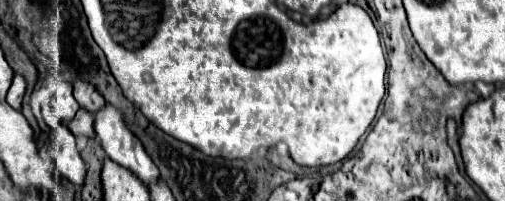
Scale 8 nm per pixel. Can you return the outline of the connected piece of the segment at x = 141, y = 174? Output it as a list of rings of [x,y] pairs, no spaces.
[[[107,103],[95,115],[95,133],[101,139],[101,145],[109,159],[131,169],[145,185],[159,177],[157,165],[147,155],[143,143],[137,135],[133,135],[117,109]]]

